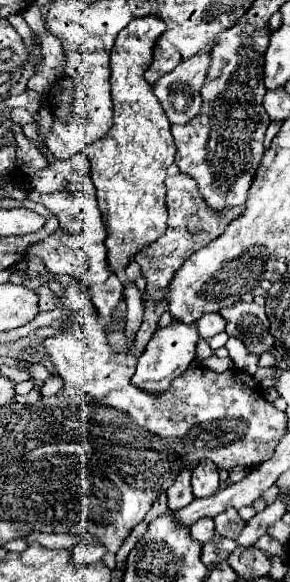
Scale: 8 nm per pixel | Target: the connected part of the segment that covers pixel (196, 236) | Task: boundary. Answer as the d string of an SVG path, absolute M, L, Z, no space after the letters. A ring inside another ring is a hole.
M183 173L167 177L165 185L167 185L167 211L169 211L167 231L161 239L151 243L145 251L135 255L135 261L139 263L143 277L147 279L145 293L149 297L159 297L163 293L163 289L169 287L175 271L183 265L183 261L187 261L187 257L191 253L209 245L213 239L221 237L225 227L243 211L243 205L223 211L223 213L215 213L213 209L207 209L205 201L199 197L195 181L191 181L189 177L183 177Z

